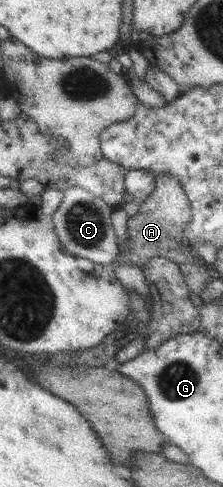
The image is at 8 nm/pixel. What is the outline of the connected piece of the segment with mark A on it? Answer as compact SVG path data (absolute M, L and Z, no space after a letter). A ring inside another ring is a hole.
M168 174L155 176L155 188L138 204L135 215L128 217L125 239L127 248L123 252L119 249L116 258L121 257L126 263L135 265L141 270L143 265L153 258L163 258L177 265L184 262L184 257L180 257L178 241L183 240L184 228L191 220L191 207L178 179Z

